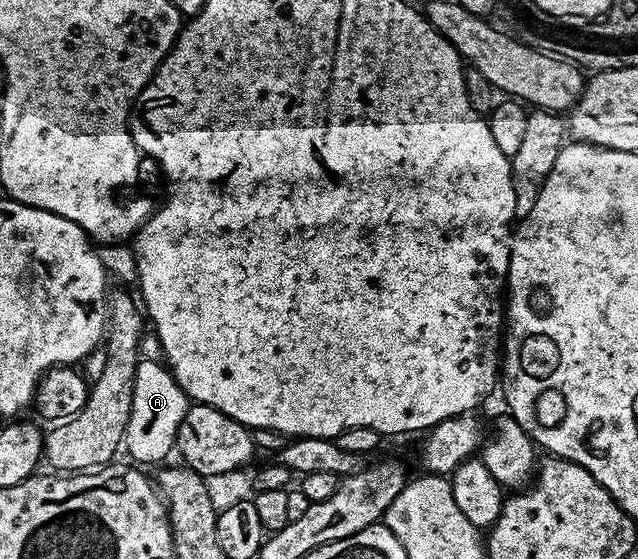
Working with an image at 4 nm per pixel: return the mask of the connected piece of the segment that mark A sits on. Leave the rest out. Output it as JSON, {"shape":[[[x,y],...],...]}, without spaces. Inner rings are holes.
{"shape":[[[139,360],[134,375],[132,409],[126,424],[124,449],[135,457],[135,462],[164,460],[169,453],[175,452],[178,428],[187,408],[187,395],[178,386],[169,368],[162,361]]]}

